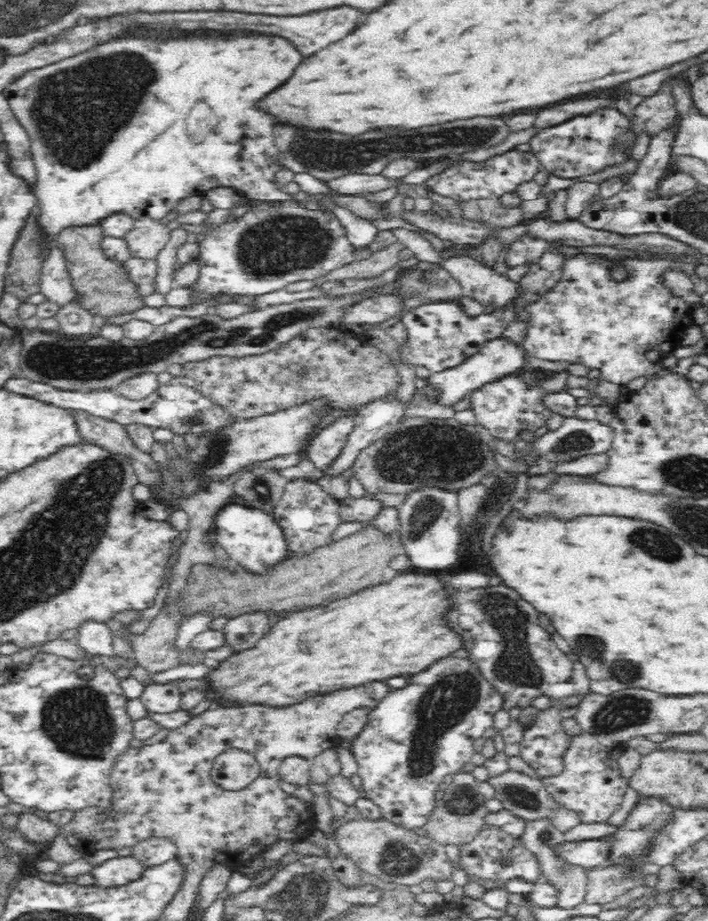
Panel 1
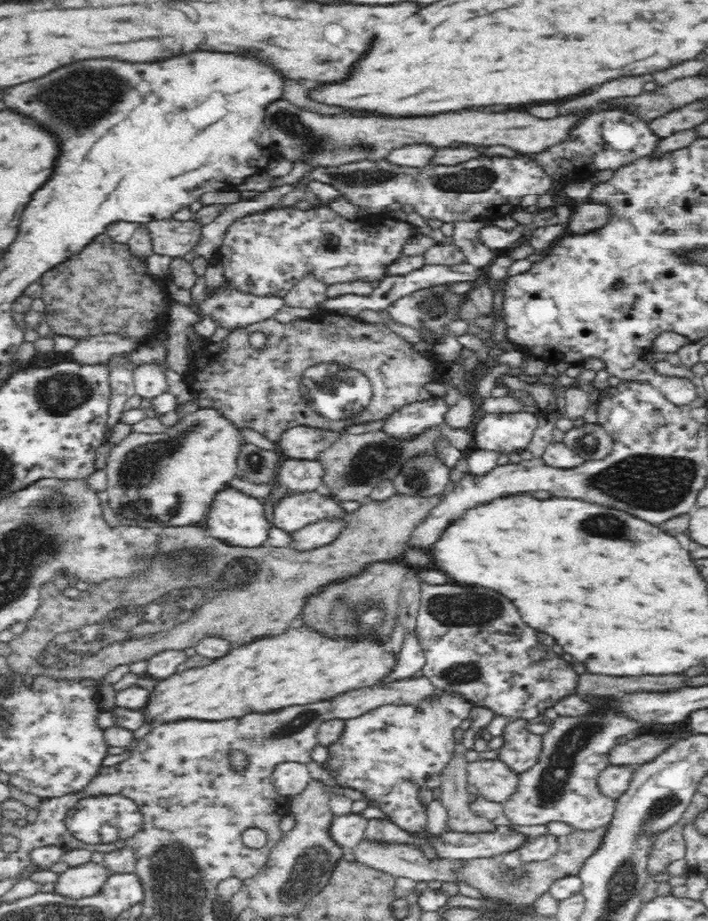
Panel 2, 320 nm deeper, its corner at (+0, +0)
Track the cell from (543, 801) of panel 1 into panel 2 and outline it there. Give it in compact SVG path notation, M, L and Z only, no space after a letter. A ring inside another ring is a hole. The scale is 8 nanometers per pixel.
M499 759L482 760L470 765L467 772L469 784L478 789L479 797L498 803L512 801L512 796L517 794L519 788L520 774L513 772L504 762Z

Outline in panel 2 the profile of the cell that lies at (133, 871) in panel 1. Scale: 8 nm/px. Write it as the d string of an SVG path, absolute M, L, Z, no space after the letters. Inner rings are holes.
M89 861L75 867L60 867L60 876L54 884L54 891L74 899L95 896L112 875L113 872L104 862L98 864Z

